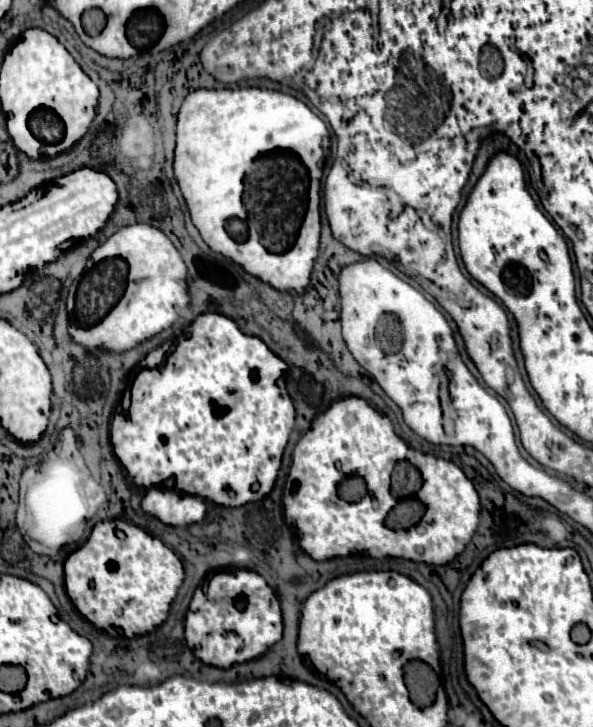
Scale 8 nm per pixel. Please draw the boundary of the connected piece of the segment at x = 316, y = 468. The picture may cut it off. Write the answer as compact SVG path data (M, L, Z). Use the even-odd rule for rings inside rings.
M355 396L335 402L299 438L281 502L285 516L291 516L299 530L301 550L317 562L363 552L373 558L403 558L441 566L463 552L479 524L479 496L463 470L453 462L409 448L393 432L385 414ZM399 460L409 460L423 476L417 498L425 504L425 514L411 530L387 530L385 526L387 512L397 504L389 492L389 476L391 466ZM351 474L363 476L367 482L369 494L359 502L347 502L337 494L339 482Z

